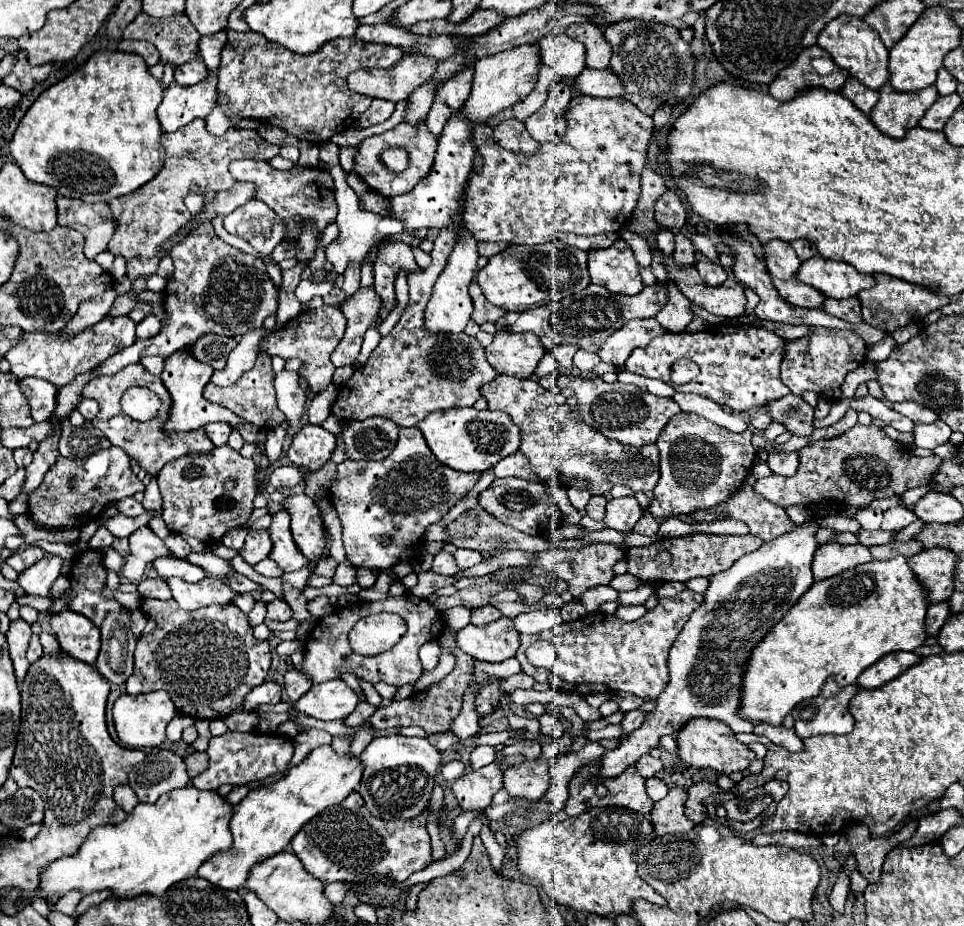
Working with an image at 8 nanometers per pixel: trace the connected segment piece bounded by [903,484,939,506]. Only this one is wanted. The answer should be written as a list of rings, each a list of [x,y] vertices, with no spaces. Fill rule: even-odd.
[[[927,484],[927,486],[923,486],[923,488],[913,488],[913,490],[905,492],[905,494],[903,494],[903,502],[905,502],[905,506],[913,506],[913,502],[917,502],[919,496],[925,496],[929,490],[939,492],[937,484]]]

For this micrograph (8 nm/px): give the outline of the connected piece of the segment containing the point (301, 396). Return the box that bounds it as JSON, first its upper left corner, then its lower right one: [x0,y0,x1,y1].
[275,372,305,430]

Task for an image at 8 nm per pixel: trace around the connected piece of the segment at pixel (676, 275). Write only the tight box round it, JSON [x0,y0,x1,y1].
[665,256,747,318]

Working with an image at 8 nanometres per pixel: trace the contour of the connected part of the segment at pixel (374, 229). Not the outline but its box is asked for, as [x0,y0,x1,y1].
[319,142,403,274]

